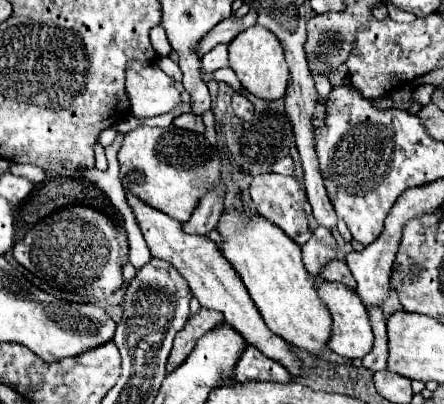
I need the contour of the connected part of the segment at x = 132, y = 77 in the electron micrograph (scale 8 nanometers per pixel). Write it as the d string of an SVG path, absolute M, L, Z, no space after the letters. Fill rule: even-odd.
M131 62L125 74L125 92L131 100L131 114L135 118L159 116L181 104L173 80L157 64Z

